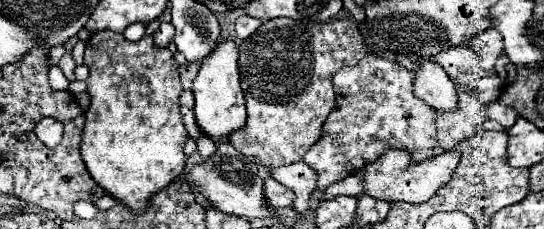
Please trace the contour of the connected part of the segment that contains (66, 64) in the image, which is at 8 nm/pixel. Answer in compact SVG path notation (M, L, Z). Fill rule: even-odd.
M65 43L65 55L59 61L59 67L63 69L63 73L65 73L65 77L69 81L73 81L73 69L75 69L75 61L71 57L71 49L73 49L73 45L71 43Z

